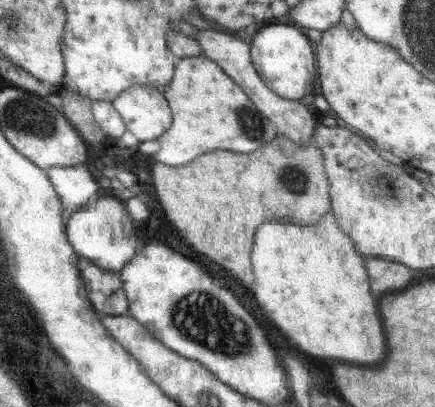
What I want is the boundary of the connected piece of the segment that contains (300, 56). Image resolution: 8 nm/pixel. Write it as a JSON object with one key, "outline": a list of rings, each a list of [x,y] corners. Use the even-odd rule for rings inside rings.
{"outline":[[[278,20],[276,24],[269,22],[259,27],[260,32],[249,40],[252,64],[256,67],[260,78],[280,98],[294,101],[308,101],[310,92],[314,91],[314,82],[319,78],[316,74],[317,60],[314,60],[314,46],[302,32],[302,28]]]}

